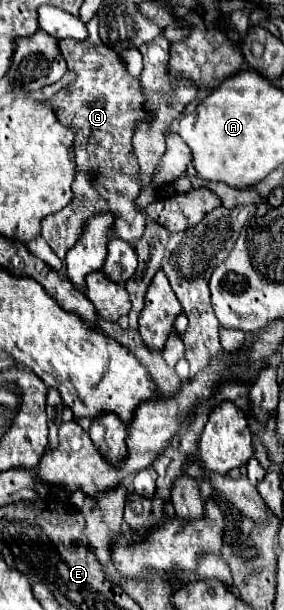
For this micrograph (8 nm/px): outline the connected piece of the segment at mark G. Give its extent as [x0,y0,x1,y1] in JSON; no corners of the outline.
[41,16,155,260]

